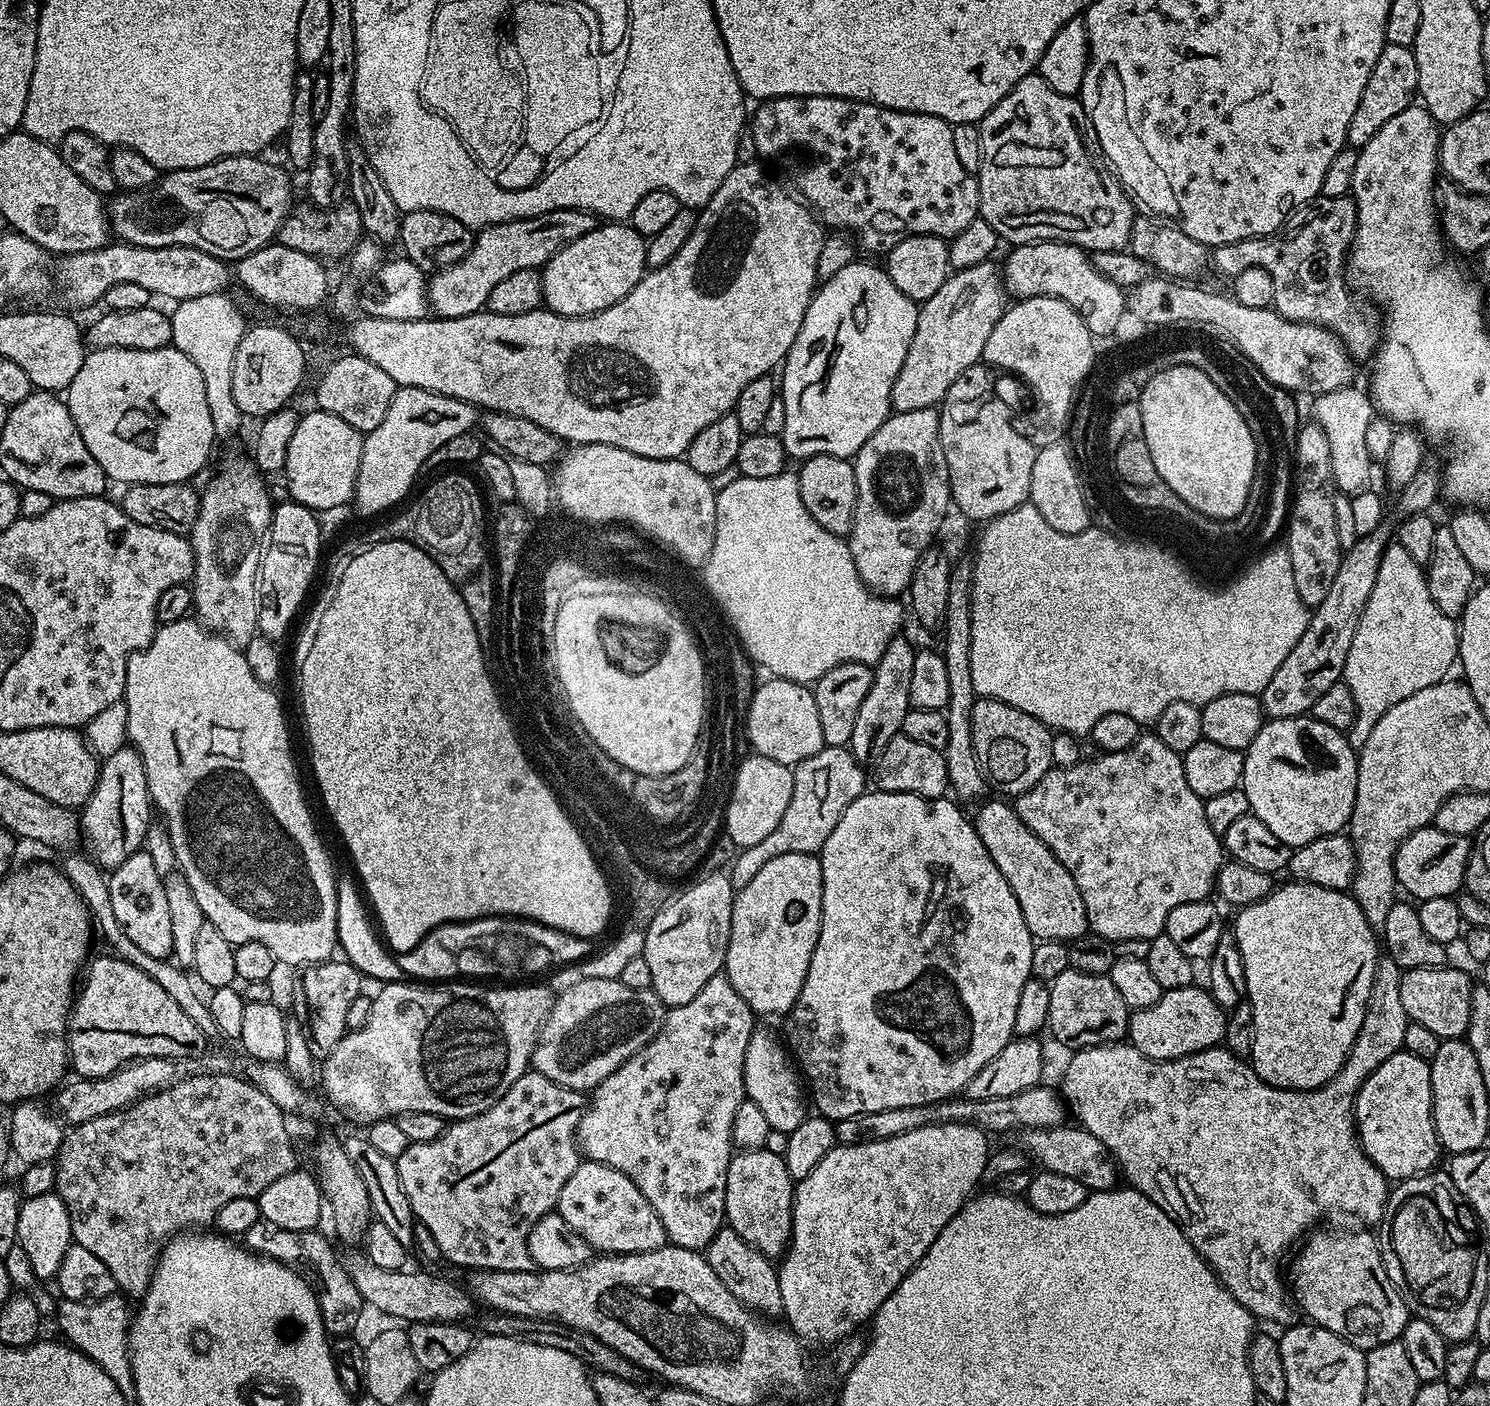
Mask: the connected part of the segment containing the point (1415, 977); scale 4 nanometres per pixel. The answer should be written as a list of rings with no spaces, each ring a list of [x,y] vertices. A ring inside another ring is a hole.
[[[1410,968],[1400,978],[1402,1010],[1411,1023],[1426,1026],[1441,1040],[1455,1040],[1468,1031],[1473,987],[1474,981],[1460,968]]]

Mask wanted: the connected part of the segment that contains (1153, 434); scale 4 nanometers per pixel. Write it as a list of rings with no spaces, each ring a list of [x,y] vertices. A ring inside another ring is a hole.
[[[1192,365],[1165,368],[1140,391],[1142,430],[1162,482],[1189,510],[1214,520],[1234,520],[1246,506],[1255,476],[1254,438],[1237,407]]]

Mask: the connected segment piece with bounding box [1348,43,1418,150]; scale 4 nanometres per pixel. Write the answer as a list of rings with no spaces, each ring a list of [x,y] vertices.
[[[1385,43],[1382,54],[1378,54],[1378,62],[1374,62],[1374,70],[1370,70],[1370,82],[1366,82],[1366,90],[1362,90],[1362,102],[1358,102],[1358,110],[1354,110],[1354,118],[1350,118],[1348,127],[1348,144],[1359,150],[1390,122],[1390,118],[1402,114],[1417,99],[1418,66],[1416,55],[1411,48],[1394,46]]]

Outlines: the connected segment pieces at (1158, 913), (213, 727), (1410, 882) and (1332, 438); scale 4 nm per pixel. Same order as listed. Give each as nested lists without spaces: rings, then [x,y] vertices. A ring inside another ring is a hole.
[[[1154,734],[1140,735],[1126,750],[1096,754],[1093,760],[1084,758],[1079,763],[1065,768],[1052,767],[1034,787],[1015,797],[1014,807],[1018,818],[1022,818],[1022,822],[1026,822],[1026,826],[1030,826],[1030,830],[1038,834],[1042,842],[1046,842],[1054,858],[1058,858],[1058,862],[1062,862],[1062,866],[1070,870],[1074,878],[1074,886],[1078,886],[1082,894],[1082,902],[1086,906],[1089,929],[1095,935],[1113,942],[1126,938],[1152,940],[1161,935],[1166,926],[1166,918],[1170,910],[1174,910],[1174,906],[1209,899],[1210,893],[1216,887],[1216,876],[1220,872],[1220,865],[1226,860],[1221,837],[1216,836],[1214,830],[1210,830],[1210,825],[1206,823],[1204,801],[1198,794],[1194,794],[1194,790],[1190,790],[1190,786],[1186,783],[1181,753],[1170,750],[1170,746],[1166,746],[1166,742],[1162,742]]]
[[[185,618],[170,622],[169,624],[161,623],[156,629],[155,636],[149,642],[146,648],[140,652],[135,652],[128,659],[126,666],[126,686],[124,687],[123,702],[126,706],[126,726],[128,727],[127,743],[138,750],[138,754],[142,758],[142,762],[146,766],[146,782],[148,783],[148,794],[152,798],[155,811],[160,812],[162,823],[168,830],[170,838],[170,846],[174,846],[174,854],[176,855],[176,863],[179,871],[186,878],[186,882],[190,886],[190,890],[194,894],[194,899],[198,901],[198,906],[202,906],[202,914],[205,921],[213,924],[218,930],[218,934],[222,934],[222,938],[226,938],[226,942],[232,945],[245,944],[246,942],[262,942],[262,946],[266,946],[266,950],[270,950],[270,954],[281,965],[289,964],[293,970],[299,970],[310,964],[321,964],[324,960],[333,959],[334,953],[337,951],[337,935],[336,935],[336,884],[337,873],[332,873],[332,860],[328,857],[328,852],[324,849],[324,844],[320,841],[320,836],[316,833],[316,824],[312,821],[312,816],[308,813],[308,804],[304,801],[304,792],[300,789],[300,776],[296,773],[296,760],[292,757],[292,740],[288,737],[288,720],[284,717],[284,708],[280,705],[280,700],[275,696],[273,689],[269,685],[258,682],[258,678],[254,678],[254,674],[250,674],[250,665],[247,664],[243,651],[231,640],[220,635],[219,632],[213,632],[204,627],[196,618]]]
[[[1435,826],[1420,828],[1398,846],[1394,858],[1396,882],[1419,902],[1443,896],[1455,897],[1465,887],[1467,862],[1471,858],[1473,841],[1468,836],[1444,833]]]
[[[1349,386],[1338,390],[1328,391],[1315,397],[1312,403],[1313,421],[1326,434],[1331,450],[1331,466],[1334,483],[1341,495],[1357,496],[1371,489],[1372,467],[1371,456],[1366,448],[1367,427],[1375,416],[1376,411],[1371,395]]]

